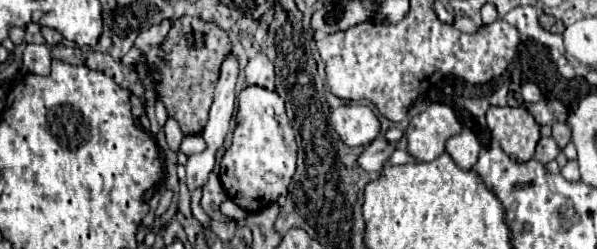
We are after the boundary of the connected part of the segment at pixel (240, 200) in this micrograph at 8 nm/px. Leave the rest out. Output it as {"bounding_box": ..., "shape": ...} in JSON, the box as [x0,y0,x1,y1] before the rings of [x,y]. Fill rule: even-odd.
{"bounding_box":[220,86,296,212],"shape":[[[246,86],[238,96],[238,114],[236,114],[236,130],[232,134],[232,146],[224,152],[220,160],[220,182],[228,194],[228,198],[238,204],[246,212],[260,212],[274,204],[280,196],[288,194],[288,184],[292,182],[296,170],[296,132],[286,116],[286,108],[282,98],[276,92],[270,92],[262,86]]]}

